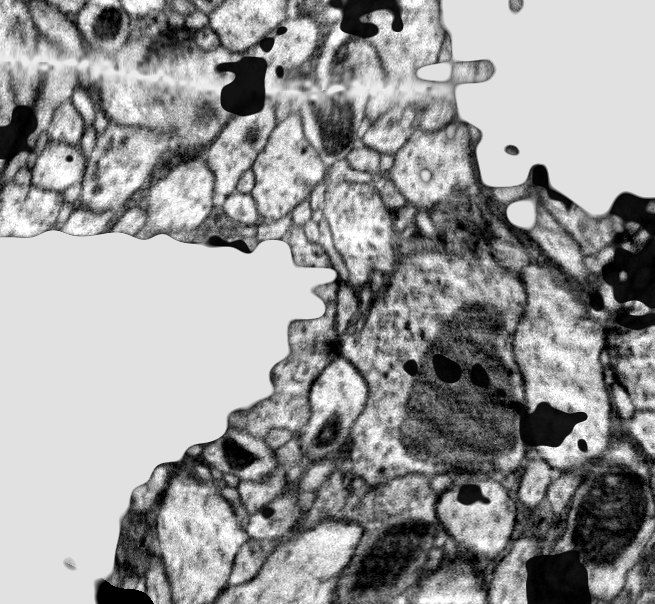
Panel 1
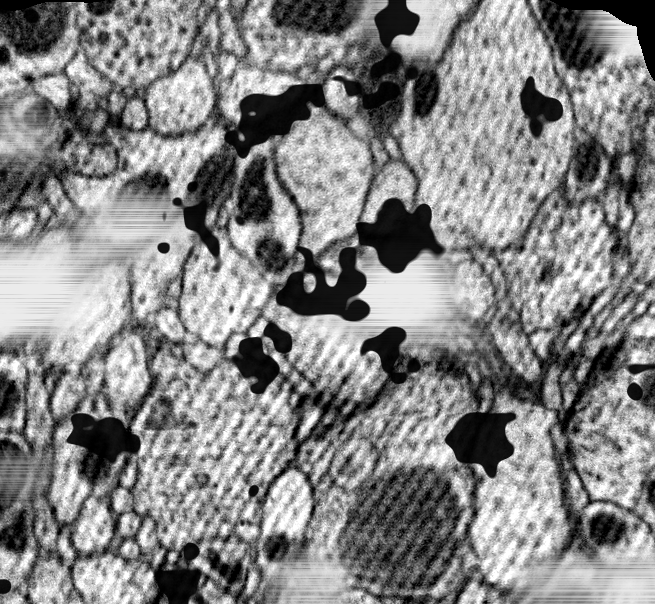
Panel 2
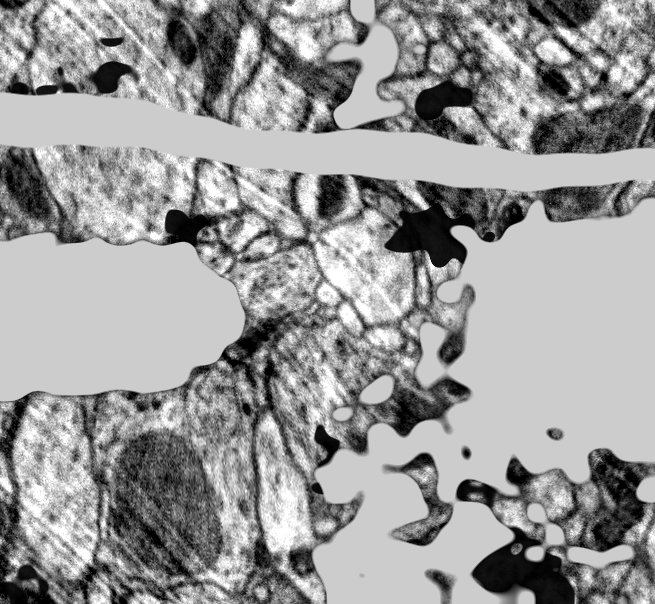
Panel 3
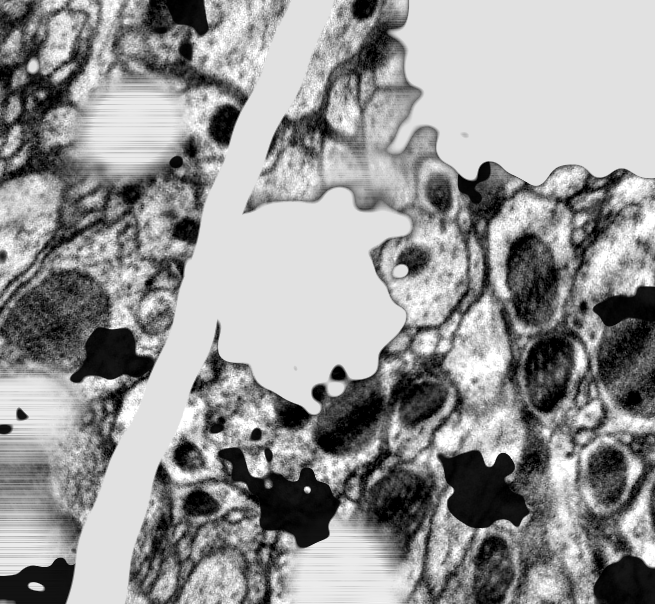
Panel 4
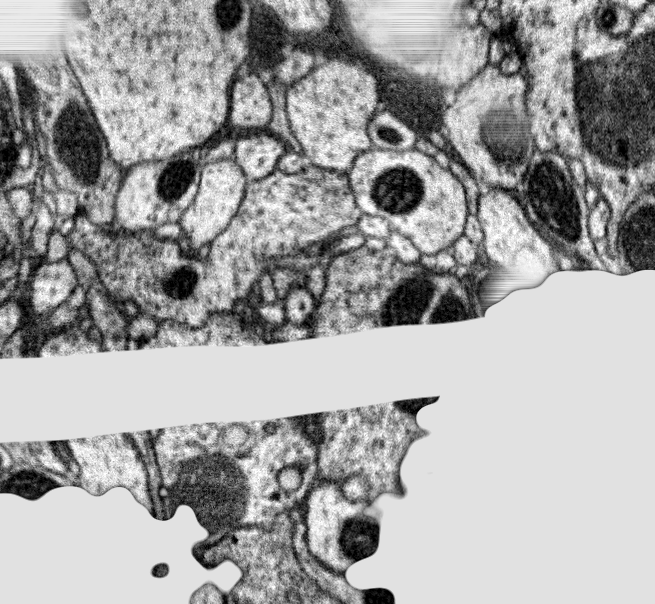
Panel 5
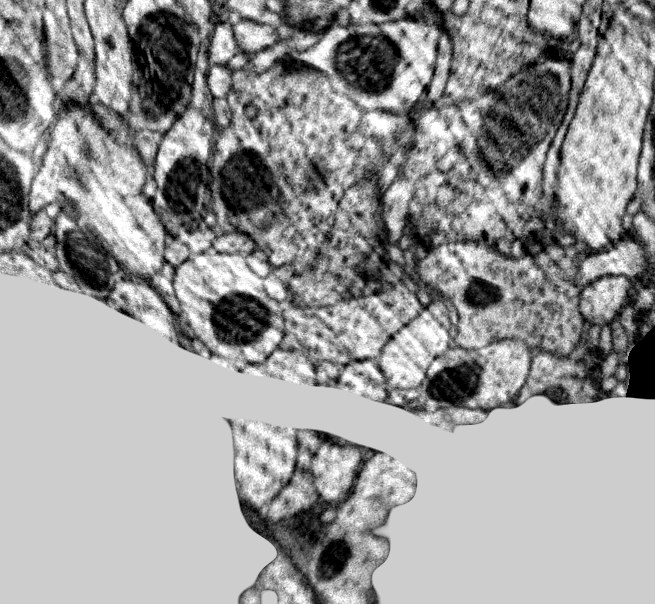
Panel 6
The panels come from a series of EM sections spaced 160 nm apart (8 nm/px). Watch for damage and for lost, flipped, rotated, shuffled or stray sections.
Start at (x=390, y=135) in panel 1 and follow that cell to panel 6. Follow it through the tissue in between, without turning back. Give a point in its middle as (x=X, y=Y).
(x=360, y=381)

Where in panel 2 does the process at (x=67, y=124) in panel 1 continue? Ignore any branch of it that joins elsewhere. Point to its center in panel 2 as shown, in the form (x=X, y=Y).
(x=17, y=224)

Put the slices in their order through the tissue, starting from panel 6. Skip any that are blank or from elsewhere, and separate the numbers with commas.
6, 5, 4, 3, 2, 1

